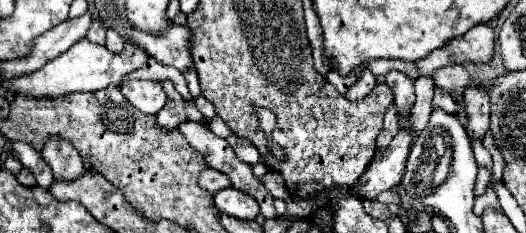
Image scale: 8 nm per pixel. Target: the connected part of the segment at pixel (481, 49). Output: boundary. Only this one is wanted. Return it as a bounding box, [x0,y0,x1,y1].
[417,24,495,76]

